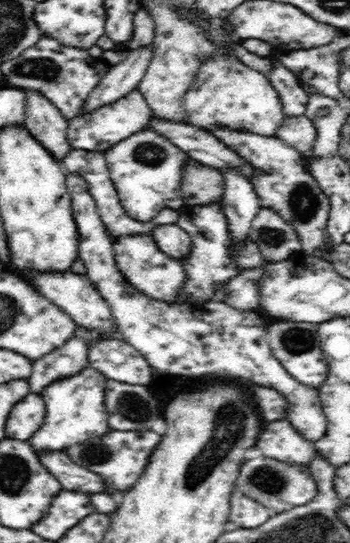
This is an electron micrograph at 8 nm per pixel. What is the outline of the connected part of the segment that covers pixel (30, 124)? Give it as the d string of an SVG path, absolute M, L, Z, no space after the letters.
M32 90L23 91L27 97L23 127L62 164L73 149L67 139L68 119L47 97Z

